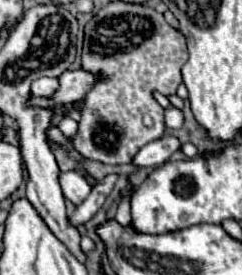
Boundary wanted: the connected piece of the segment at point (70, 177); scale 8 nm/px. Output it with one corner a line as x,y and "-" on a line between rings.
75,170
63,172
59,182
61,182
61,188
63,188
63,196
67,200
71,200
73,204
81,204
91,192
91,184
87,182
87,178
83,174
75,172

